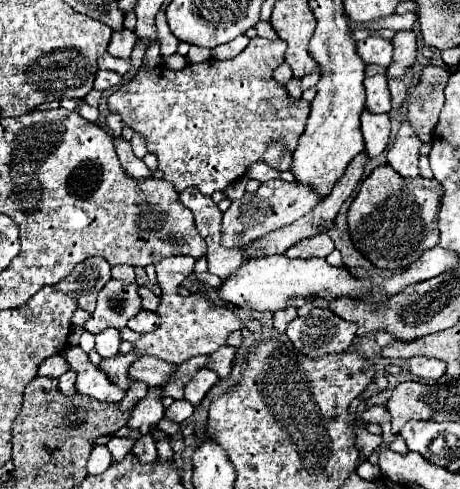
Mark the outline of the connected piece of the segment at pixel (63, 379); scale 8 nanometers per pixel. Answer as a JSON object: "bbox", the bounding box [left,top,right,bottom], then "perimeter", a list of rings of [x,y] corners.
{"bbox":[59,371,77,395],"perimeter":[[[67,371],[65,375],[61,375],[61,377],[59,377],[59,385],[61,385],[61,391],[63,391],[65,395],[77,393],[77,391],[75,391],[75,371]]]}

